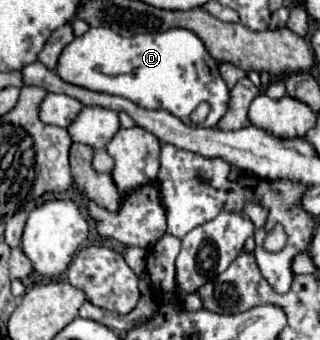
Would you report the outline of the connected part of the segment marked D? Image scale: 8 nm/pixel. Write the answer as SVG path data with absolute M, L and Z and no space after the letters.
M92 27L64 47L56 73L72 85L126 97L142 109L164 109L186 125L190 123L190 113L206 101L210 113L204 127L216 127L230 101L230 89L218 71L218 61L206 51L196 33L180 27L128 39L108 27Z

